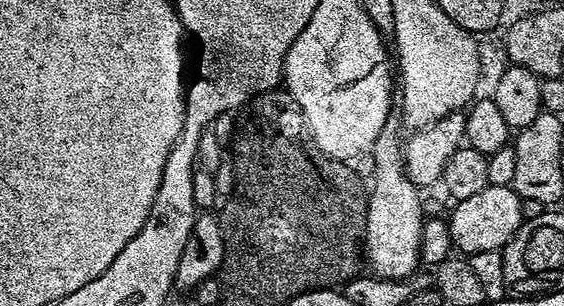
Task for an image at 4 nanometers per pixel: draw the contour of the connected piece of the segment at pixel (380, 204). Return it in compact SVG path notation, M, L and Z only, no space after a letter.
M372 144L370 150L374 168L370 173L366 231L362 246L363 256L373 274L391 281L402 281L417 272L420 260L420 236L426 212L420 206L421 190L404 172L402 145Z

